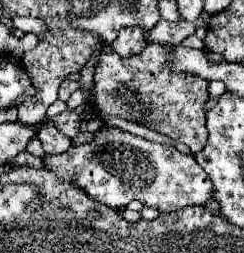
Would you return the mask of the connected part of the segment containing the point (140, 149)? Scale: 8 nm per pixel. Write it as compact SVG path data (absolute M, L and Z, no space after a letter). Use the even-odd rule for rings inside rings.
M122 129L98 131L94 141L72 145L66 153L44 159L44 167L52 169L60 179L78 183L100 203L118 209L138 199L144 205L158 207L162 213L170 213L186 205L206 205L214 199L214 187L192 155L180 153L174 145L150 143Z

